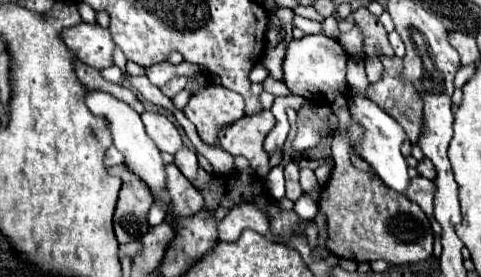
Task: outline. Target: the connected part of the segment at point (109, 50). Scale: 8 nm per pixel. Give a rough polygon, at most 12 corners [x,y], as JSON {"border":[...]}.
{"border":[[76,24],[66,46],[96,70],[114,66],[108,28]]}

